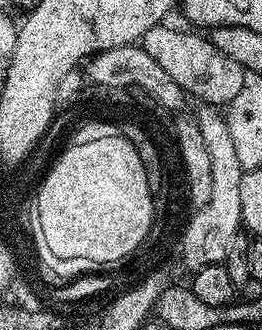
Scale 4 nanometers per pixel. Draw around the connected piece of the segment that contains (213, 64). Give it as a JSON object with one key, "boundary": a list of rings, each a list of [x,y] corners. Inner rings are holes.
{"boundary":[[[167,23],[154,25],[152,29],[145,31],[141,38],[142,49],[153,57],[165,69],[169,75],[169,79],[173,79],[173,83],[177,83],[188,98],[199,100],[203,105],[213,105],[216,107],[226,106],[237,95],[237,91],[241,91],[245,70],[233,59],[229,59],[229,55],[221,55],[221,51],[217,51],[217,47],[213,47],[210,36],[201,34],[199,31],[191,31],[195,33],[186,33],[183,29],[170,29]]]}

